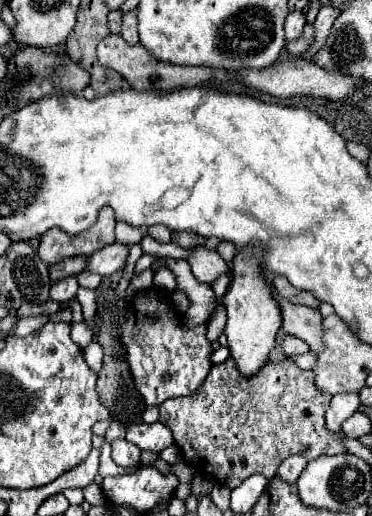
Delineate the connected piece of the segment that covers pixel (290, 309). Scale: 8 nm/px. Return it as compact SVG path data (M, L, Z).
M279 295L275 299L277 299L277 303L281 307L281 315L283 315L283 333L299 337L301 341L305 341L311 347L311 351L321 353L325 349L321 313L317 309L311 309L305 305L289 303L289 301L281 299Z

